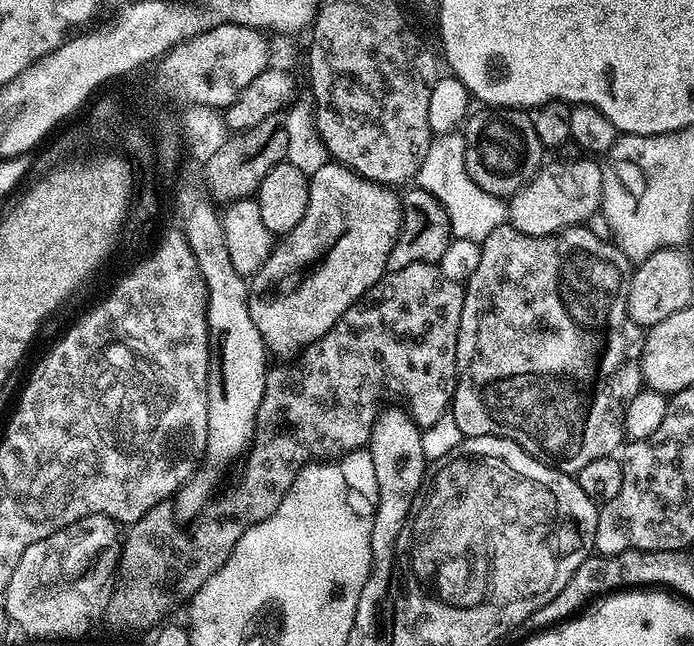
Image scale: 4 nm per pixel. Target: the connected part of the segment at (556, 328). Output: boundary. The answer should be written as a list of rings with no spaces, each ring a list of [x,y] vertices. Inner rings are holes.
[[[505,222],[498,226],[479,245],[480,257],[476,260],[476,269],[469,274],[464,284],[464,301],[462,302],[462,322],[458,330],[458,346],[456,347],[456,392],[452,395],[450,414],[454,422],[458,422],[458,430],[462,430],[465,438],[470,436],[497,436],[513,440],[543,464],[549,464],[560,472],[575,474],[582,466],[594,462],[594,458],[606,458],[621,451],[626,440],[624,431],[624,415],[628,410],[628,401],[638,393],[644,384],[644,352],[634,356],[634,348],[624,346],[624,350],[608,350],[610,344],[610,318],[612,312],[620,312],[620,318],[626,320],[628,299],[630,298],[630,282],[634,271],[633,261],[617,248],[615,243],[603,240],[596,232],[591,232],[588,226],[564,228],[549,236],[535,237],[534,234],[524,234]]]

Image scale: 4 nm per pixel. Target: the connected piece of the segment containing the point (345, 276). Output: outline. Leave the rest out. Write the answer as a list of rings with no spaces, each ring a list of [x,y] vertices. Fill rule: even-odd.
[[[327,162],[310,175],[310,202],[302,222],[273,247],[266,262],[251,277],[248,290],[250,316],[273,353],[303,349],[322,338],[388,271],[388,255],[400,229],[400,196],[389,185],[376,184],[351,172],[346,165]]]

